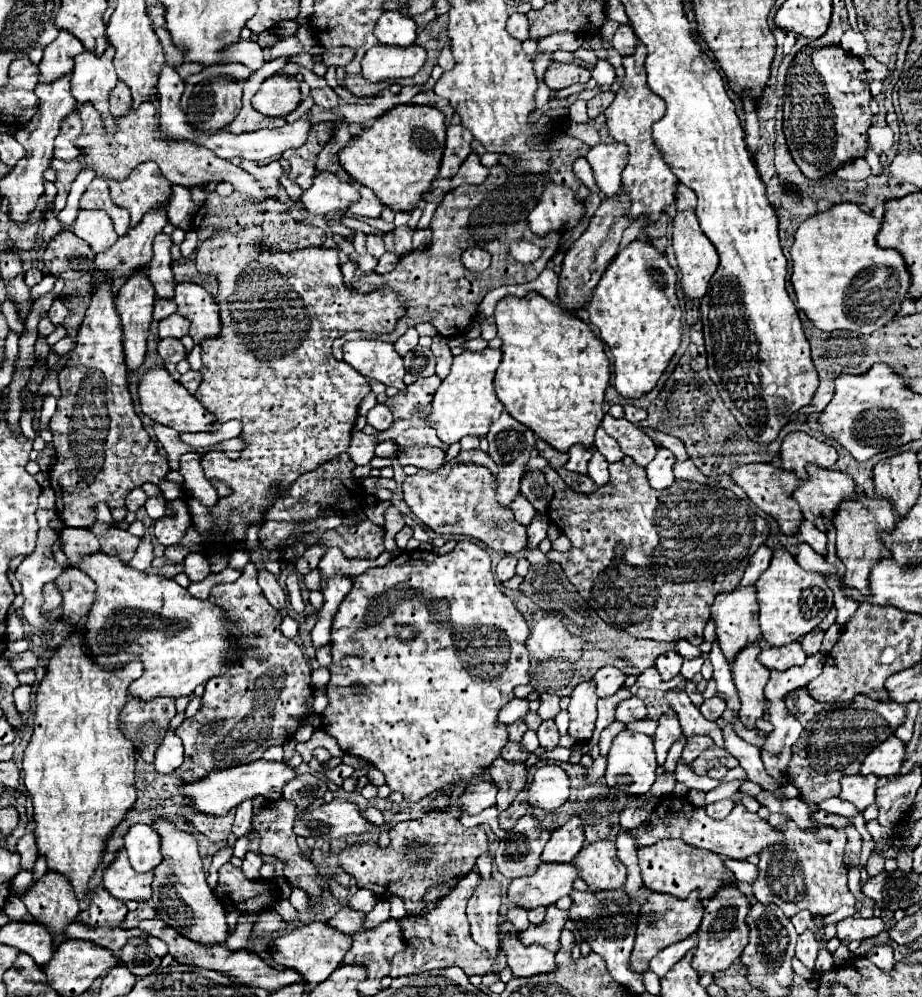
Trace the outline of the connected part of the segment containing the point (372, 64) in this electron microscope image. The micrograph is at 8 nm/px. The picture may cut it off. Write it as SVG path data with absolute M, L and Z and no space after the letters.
M378 44L366 52L362 60L362 76L370 82L414 76L424 66L424 60L426 52L418 44L412 44L408 48L392 48Z

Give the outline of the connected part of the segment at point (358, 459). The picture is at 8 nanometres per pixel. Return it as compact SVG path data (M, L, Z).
M356 432L352 434L352 442L346 450L350 454L350 458L356 462L356 464L368 464L372 460L372 448L370 448L370 436L368 438L362 438L362 436L356 436Z

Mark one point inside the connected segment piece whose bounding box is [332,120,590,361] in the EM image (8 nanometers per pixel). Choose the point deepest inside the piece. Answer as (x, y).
(436, 288)

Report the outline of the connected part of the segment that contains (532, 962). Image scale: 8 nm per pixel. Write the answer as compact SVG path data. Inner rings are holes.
M506 932L502 936L502 950L508 958L508 966L512 968L514 976L524 978L524 976L534 976L542 972L552 972L556 968L552 952L548 952L540 944L524 946L522 940L512 932Z

